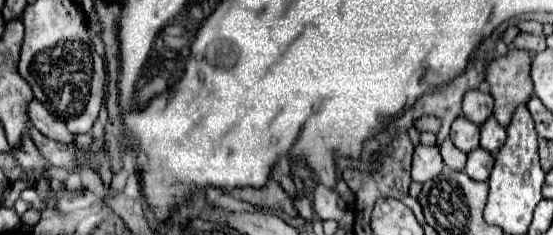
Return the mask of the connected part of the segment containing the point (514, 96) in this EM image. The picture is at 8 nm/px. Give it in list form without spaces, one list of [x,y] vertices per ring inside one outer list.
[[[509,48],[505,56],[495,58],[485,72],[485,80],[491,86],[495,98],[493,116],[501,126],[507,126],[519,104],[527,104],[533,94],[533,82],[529,76],[531,56],[527,50]]]

